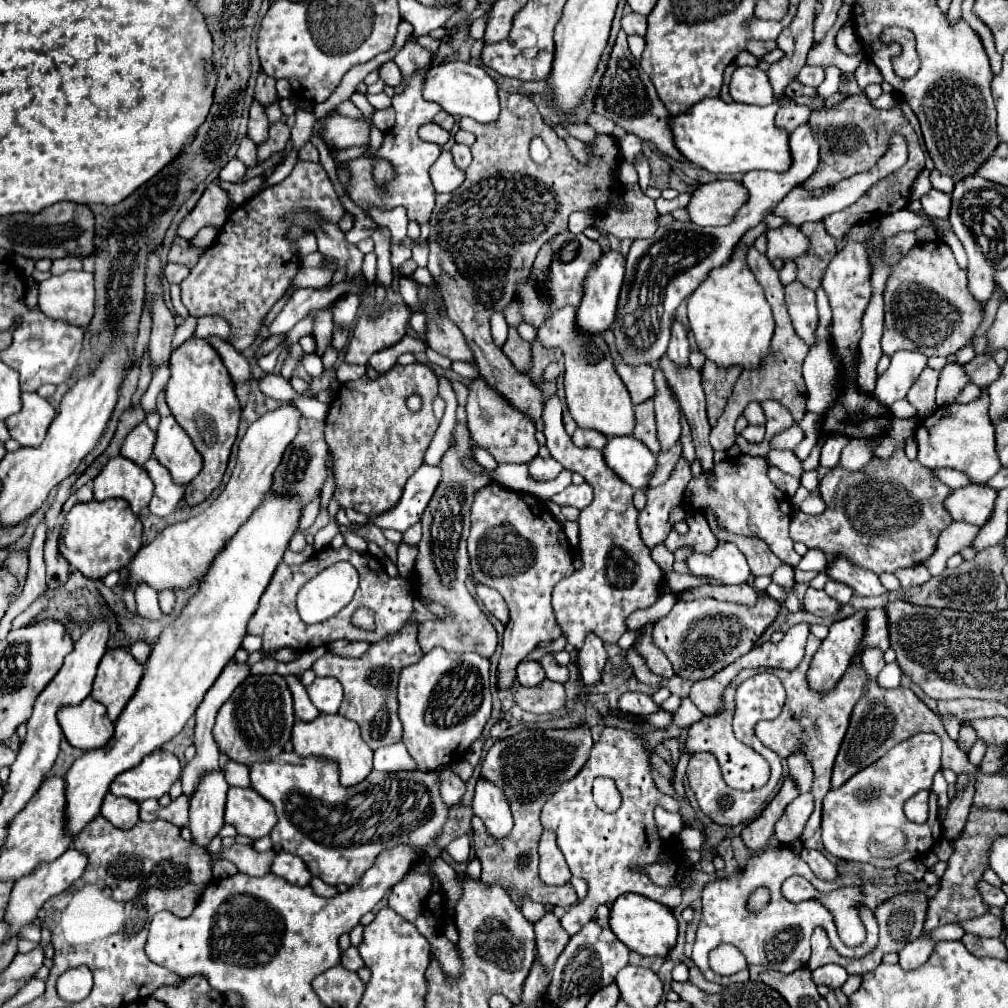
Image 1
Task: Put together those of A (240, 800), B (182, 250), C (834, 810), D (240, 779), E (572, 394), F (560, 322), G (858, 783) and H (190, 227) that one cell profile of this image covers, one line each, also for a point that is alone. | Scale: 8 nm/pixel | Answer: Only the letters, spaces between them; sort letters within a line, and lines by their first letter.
A
B
C G
D
E F
H

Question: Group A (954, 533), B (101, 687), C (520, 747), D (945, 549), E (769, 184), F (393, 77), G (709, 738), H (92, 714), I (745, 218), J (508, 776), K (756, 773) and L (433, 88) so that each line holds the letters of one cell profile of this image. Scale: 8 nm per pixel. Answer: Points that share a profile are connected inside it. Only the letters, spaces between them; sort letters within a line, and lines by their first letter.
A D
B
C J
E I
F
G K
H
L

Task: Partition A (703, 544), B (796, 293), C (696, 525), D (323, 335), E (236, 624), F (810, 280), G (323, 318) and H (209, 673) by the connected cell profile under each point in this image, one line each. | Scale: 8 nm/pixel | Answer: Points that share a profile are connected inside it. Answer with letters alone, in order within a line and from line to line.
A C
B
D G
E H
F

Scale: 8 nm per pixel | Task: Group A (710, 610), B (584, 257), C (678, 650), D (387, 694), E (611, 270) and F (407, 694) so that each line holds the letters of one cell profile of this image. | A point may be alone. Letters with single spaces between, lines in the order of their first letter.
A C
B
D
E
F

